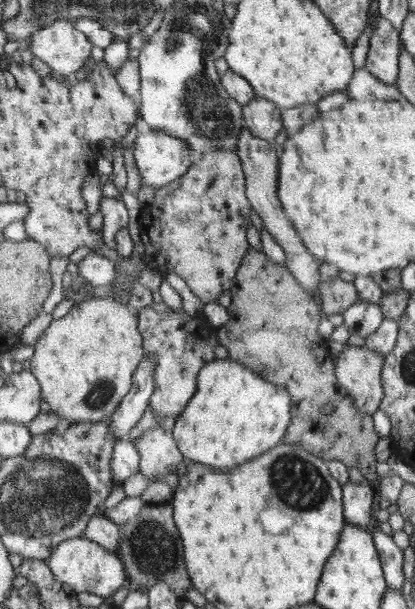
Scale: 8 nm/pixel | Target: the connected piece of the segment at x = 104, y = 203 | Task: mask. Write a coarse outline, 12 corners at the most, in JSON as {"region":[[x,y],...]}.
{"region":[[101,198],[102,239],[116,250],[117,233],[129,227],[123,200]]}

